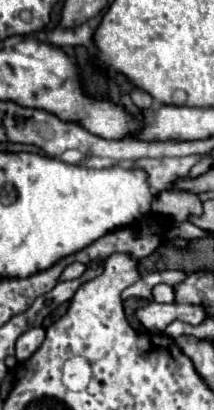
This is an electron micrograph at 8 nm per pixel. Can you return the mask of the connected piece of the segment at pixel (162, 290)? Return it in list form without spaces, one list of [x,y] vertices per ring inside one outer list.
[[[158,284],[158,286],[154,286],[154,290],[152,290],[152,300],[154,300],[154,302],[172,304],[172,302],[174,302],[174,290],[172,290],[168,284]]]

